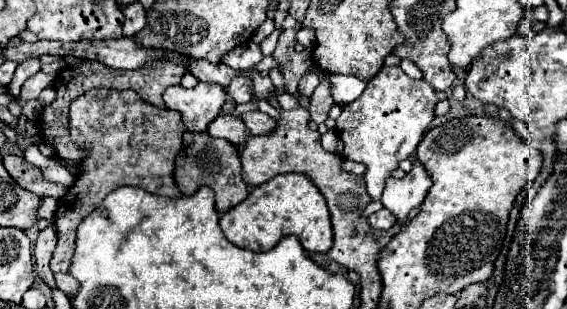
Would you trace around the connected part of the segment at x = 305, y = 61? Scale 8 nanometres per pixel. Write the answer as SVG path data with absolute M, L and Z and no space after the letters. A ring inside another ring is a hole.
M295 30L281 32L279 44L277 44L275 52L273 52L273 58L279 64L281 74L285 78L285 90L299 100L299 106L309 108L311 98L301 98L297 94L297 80L295 80L295 76L303 76L313 66L313 60L311 60L311 54L307 54L307 52L295 52L293 50L295 34L297 34Z

